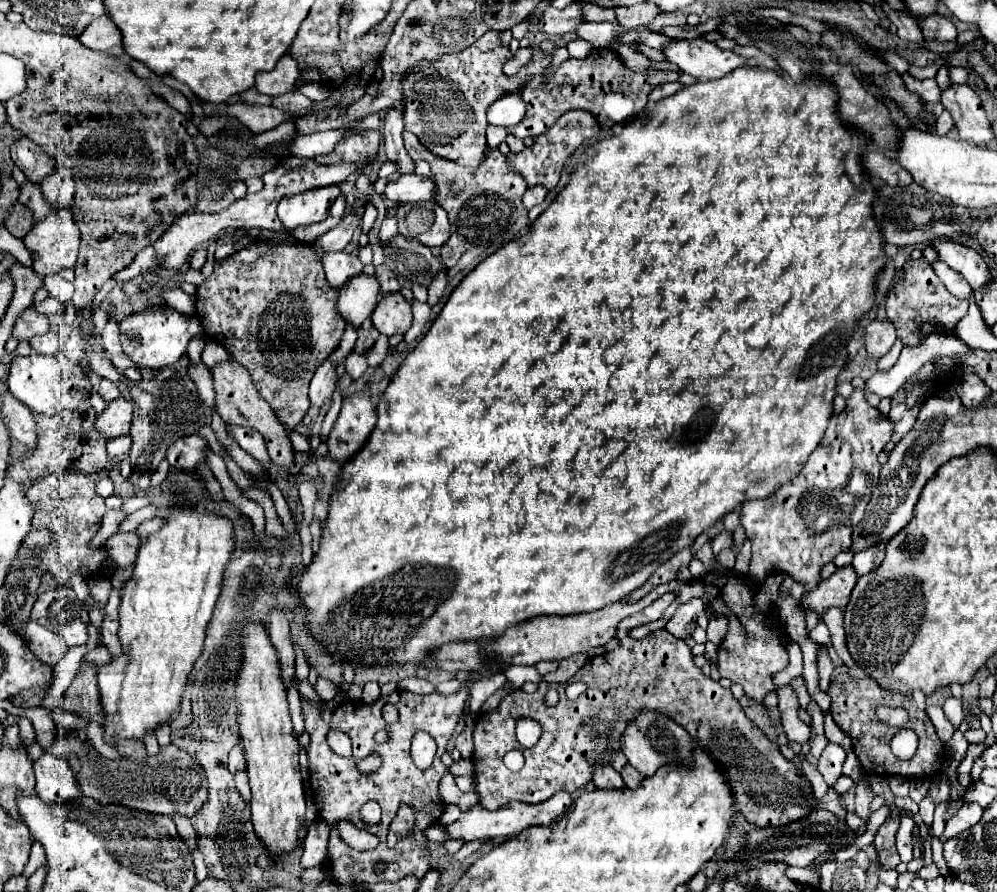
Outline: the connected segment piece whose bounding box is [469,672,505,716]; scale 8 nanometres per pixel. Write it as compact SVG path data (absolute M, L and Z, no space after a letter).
M497 672L497 674L493 674L493 676L487 676L487 678L479 680L479 682L475 682L475 684L471 686L469 714L477 716L477 714L481 712L483 702L485 702L491 694L495 694L503 684L505 684L505 674L503 674L503 672Z

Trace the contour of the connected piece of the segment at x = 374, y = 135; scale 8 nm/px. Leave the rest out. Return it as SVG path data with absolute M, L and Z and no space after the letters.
M351 120L345 128L339 128L345 132L345 136L335 144L335 150L329 154L319 154L313 160L317 164L335 164L335 162L363 162L367 158L373 158L379 142L381 132L379 130L367 130L361 126L361 120Z

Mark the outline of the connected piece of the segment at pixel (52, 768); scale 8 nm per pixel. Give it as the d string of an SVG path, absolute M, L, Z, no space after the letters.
M45 752L33 764L33 770L37 780L35 790L41 800L45 800L45 804L65 804L65 800L75 800L77 796L81 796L73 772L63 758Z

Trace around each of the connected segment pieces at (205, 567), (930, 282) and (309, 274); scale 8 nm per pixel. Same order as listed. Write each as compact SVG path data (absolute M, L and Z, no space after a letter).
M171 508L167 524L141 544L133 578L121 592L119 640L125 654L113 658L107 666L101 666L97 674L107 718L105 736L129 736L143 740L149 730L155 730L179 710L189 672L201 654L205 630L221 592L223 570L233 552L233 544L233 522L213 512L199 512L197 508Z
M907 260L903 266L903 280L899 280L893 290L887 296L885 308L887 308L887 318L893 322L899 340L903 346L917 346L929 336L931 332L935 334L955 334L955 324L967 314L967 300L955 298L945 284L939 280L935 274L933 266L925 260Z
M261 240L251 242L249 246L237 250L233 256L225 258L223 262L217 262L213 274L197 288L197 302L195 302L197 312L195 312L195 314L199 316L199 322L201 322L203 330L205 330L205 334L207 334L211 340L223 344L223 346L231 352L231 358L247 368L247 372L249 372L251 378L253 378L255 388L257 388L259 394L261 394L261 398L265 398L265 400L269 402L269 406L273 408L277 420L281 422L281 426L283 426L285 430L293 430L293 428L303 420L305 412L309 410L309 396L307 396L309 380L313 378L313 372L315 372L315 370L329 358L329 354L339 346L339 340L341 340L341 336L343 336L343 332L345 332L345 322L337 316L337 310L335 310L335 308L337 308L337 296L339 296L339 290L329 288L329 284L327 284L327 280L325 280L323 264L319 264L319 262L315 262L315 260L311 258L311 252L309 252L307 246L287 244L287 246L277 246L277 248L273 248L273 252L271 252L271 248L269 248L267 244L263 244Z

